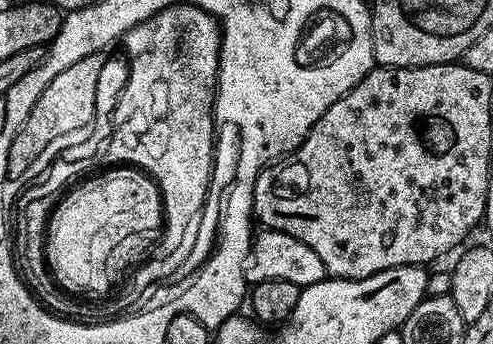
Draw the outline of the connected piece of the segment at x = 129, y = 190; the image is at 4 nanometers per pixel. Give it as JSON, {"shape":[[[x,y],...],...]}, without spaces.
{"shape":[[[116,167],[114,173],[108,173],[104,178],[95,175],[87,187],[80,187],[80,191],[68,197],[67,203],[52,210],[46,249],[48,259],[52,259],[52,272],[60,275],[59,283],[72,287],[72,291],[104,291],[104,287],[108,287],[108,283],[112,283],[112,279],[116,279],[116,275],[120,275],[120,271],[148,247],[156,223],[160,223],[160,203],[156,203],[158,196],[152,195],[155,184],[143,171]]]}

